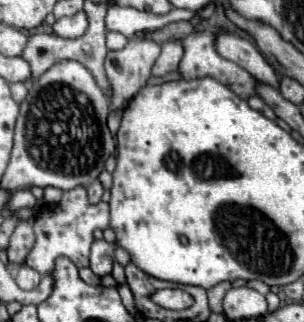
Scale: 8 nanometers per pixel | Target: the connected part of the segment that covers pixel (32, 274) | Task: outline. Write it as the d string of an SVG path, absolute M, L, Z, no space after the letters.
M22 264L22 266L18 268L18 272L16 272L16 284L18 284L22 290L32 290L32 288L36 288L38 282L40 282L40 278L42 278L42 276L40 276L36 270L28 268L26 264Z

